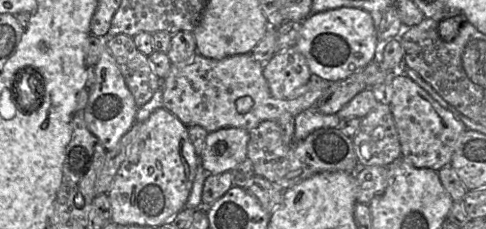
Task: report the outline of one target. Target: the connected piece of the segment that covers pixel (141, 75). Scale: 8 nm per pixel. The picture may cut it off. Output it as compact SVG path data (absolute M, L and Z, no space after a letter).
M125 34L108 36L106 47L115 59L137 107L140 108L161 87L161 79L154 73L148 56L136 48L132 37Z

